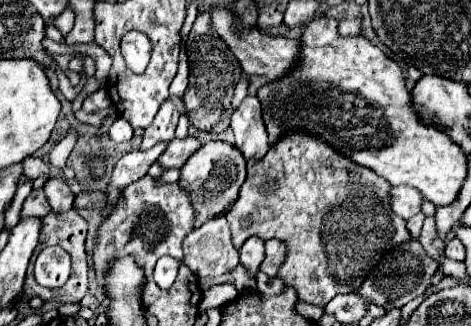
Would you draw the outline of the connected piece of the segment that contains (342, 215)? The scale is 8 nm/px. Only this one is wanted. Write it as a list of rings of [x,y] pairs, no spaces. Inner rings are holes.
[[[289,131],[289,135],[283,135],[277,139],[277,143],[269,145],[265,159],[257,159],[257,163],[253,163],[253,159],[249,161],[247,179],[237,201],[229,207],[225,217],[231,225],[233,245],[237,249],[253,235],[265,235],[267,239],[275,237],[283,241],[287,245],[287,259],[281,265],[281,279],[285,285],[291,285],[297,291],[299,299],[325,307],[335,295],[357,291],[365,281],[365,275],[369,275],[385,251],[411,241],[405,221],[391,211],[389,189],[391,185],[375,171],[345,159],[345,155],[339,155],[337,149],[329,147],[329,143],[325,143],[319,135],[307,135],[307,131]],[[275,177],[281,183],[277,195],[263,195],[261,185]],[[245,219],[251,219],[247,227],[241,225]]]

